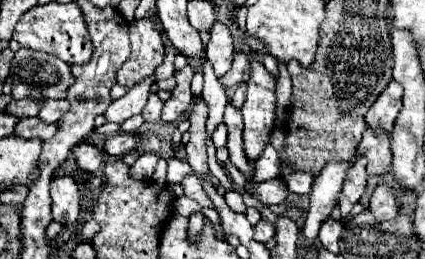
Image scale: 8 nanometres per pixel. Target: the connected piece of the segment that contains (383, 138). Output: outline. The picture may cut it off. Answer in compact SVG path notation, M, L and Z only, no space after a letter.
M365 129L363 139L357 147L357 157L367 157L369 167L367 175L385 175L391 171L391 149L389 135L375 135L371 129Z

